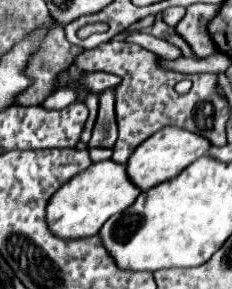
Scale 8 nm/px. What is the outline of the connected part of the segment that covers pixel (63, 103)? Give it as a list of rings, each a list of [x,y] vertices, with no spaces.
[[[71,88],[57,90],[50,95],[42,104],[46,109],[63,109],[77,100],[77,92]]]

